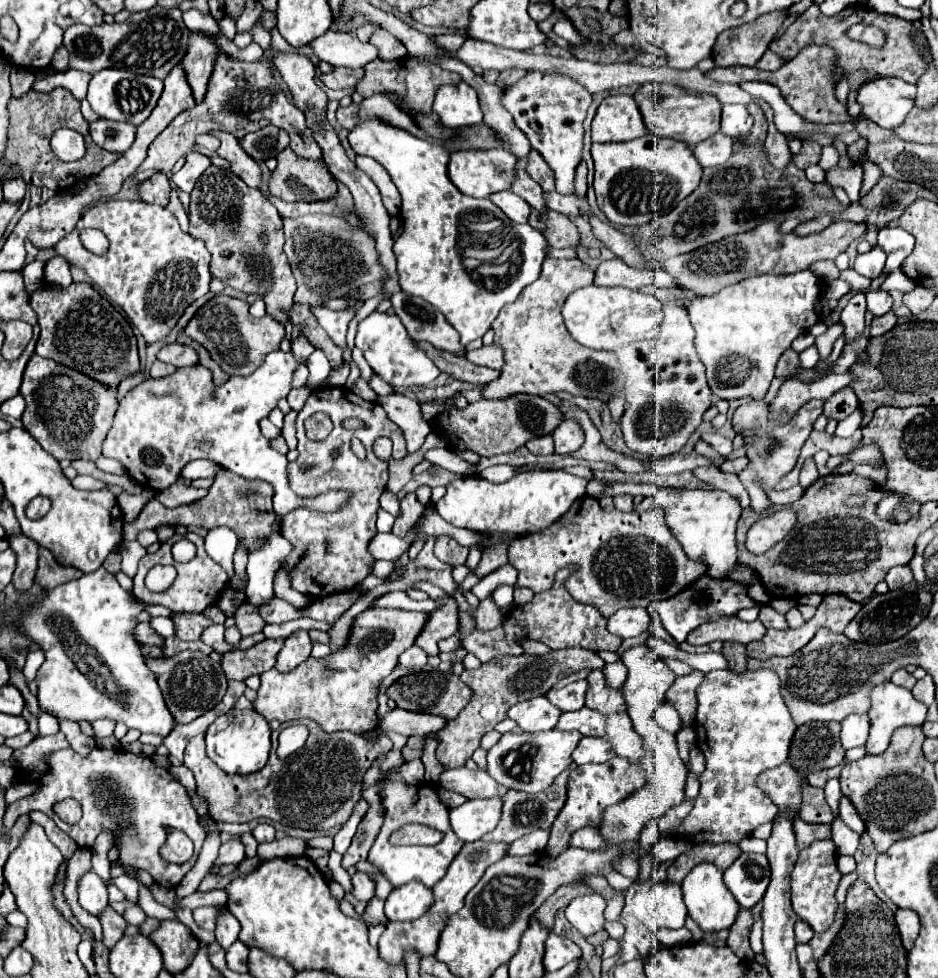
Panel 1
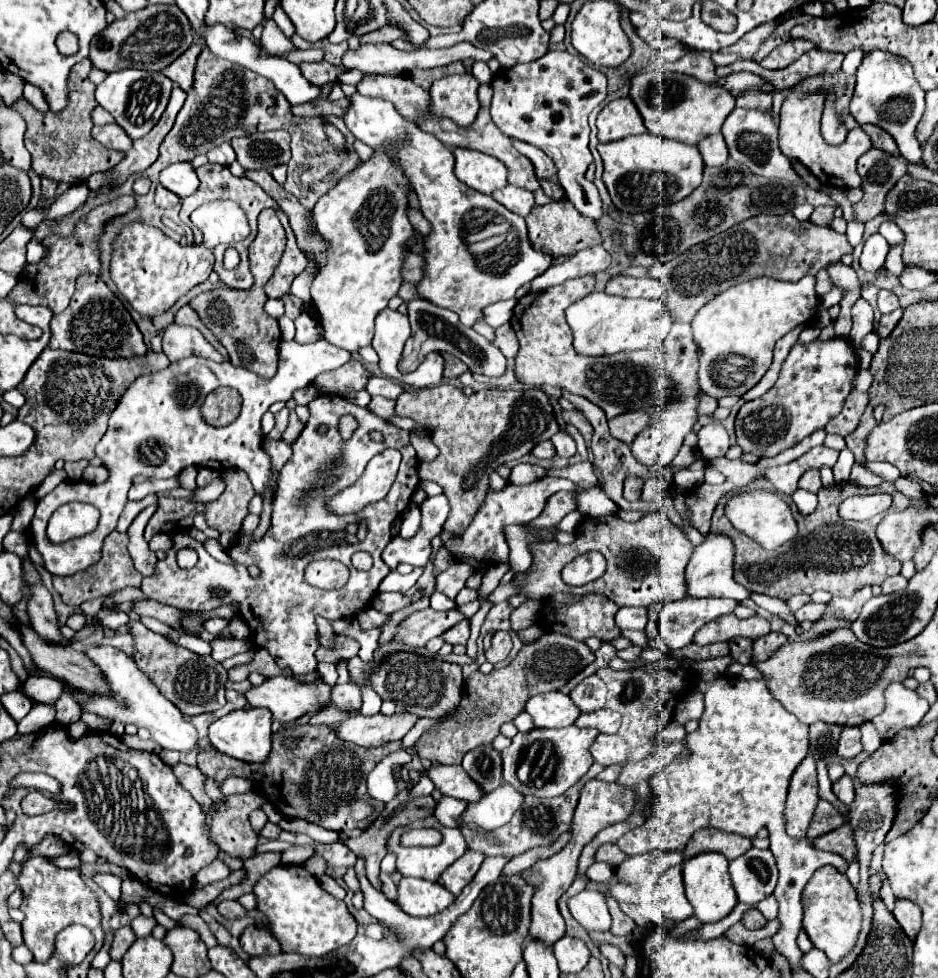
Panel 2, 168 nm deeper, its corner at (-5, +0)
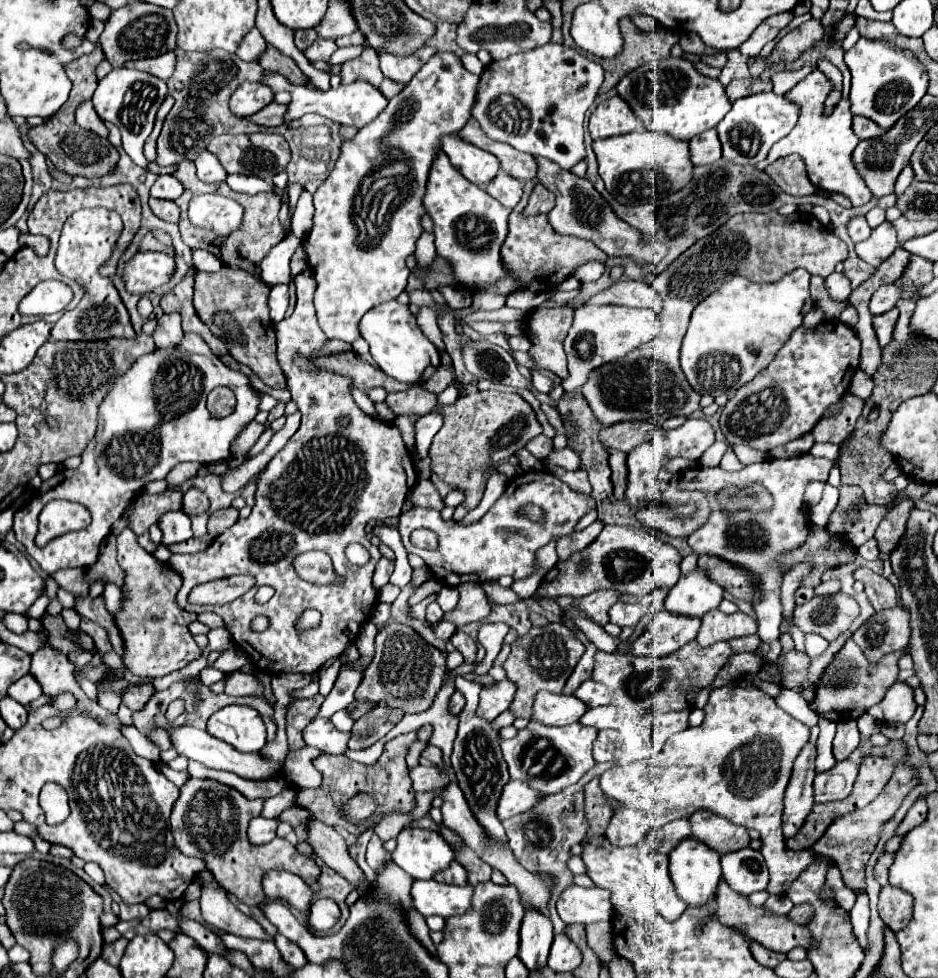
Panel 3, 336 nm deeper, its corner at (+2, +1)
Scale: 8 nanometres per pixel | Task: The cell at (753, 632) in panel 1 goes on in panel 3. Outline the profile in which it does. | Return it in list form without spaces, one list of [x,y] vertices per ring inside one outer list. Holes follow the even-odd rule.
[[[712,609],[702,617],[702,627],[696,635],[696,641],[702,647],[708,647],[718,641],[728,641],[732,637],[744,637],[744,635],[754,635],[754,633],[756,633],[754,617],[742,611],[726,615],[718,609]]]

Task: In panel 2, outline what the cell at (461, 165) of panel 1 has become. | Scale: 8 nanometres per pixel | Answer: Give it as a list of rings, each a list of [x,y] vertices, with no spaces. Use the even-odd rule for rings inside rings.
[[[453,148],[453,154],[455,176],[469,188],[491,194],[507,184],[507,168],[497,158],[467,148]]]

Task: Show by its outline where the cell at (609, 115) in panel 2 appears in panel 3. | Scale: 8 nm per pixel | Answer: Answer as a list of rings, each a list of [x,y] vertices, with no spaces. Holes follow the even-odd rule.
[[[610,97],[602,101],[590,115],[590,135],[592,139],[616,137],[632,133],[638,127],[638,119],[624,99]]]

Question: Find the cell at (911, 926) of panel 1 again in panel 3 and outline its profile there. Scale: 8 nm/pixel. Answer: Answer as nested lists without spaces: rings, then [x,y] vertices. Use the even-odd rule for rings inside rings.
[[[882,887],[880,891],[880,903],[878,911],[882,921],[892,929],[900,931],[906,927],[906,923],[912,917],[912,895],[898,889],[898,887]]]

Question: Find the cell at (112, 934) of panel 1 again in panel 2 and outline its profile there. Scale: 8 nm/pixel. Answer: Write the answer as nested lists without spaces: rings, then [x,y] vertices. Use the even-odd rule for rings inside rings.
[[[129,926],[125,928],[119,928],[115,934],[113,934],[113,944],[111,944],[111,950],[109,950],[109,956],[111,960],[121,960],[123,954],[131,948],[131,944],[137,940],[137,936],[133,934],[133,930]]]

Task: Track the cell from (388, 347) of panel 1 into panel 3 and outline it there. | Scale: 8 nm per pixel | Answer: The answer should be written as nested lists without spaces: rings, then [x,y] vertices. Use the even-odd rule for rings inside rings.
[[[388,301],[372,307],[372,311],[368,311],[360,323],[360,333],[368,341],[376,365],[396,381],[412,385],[424,383],[440,365],[440,353],[418,329],[416,317],[408,311],[408,305]]]

